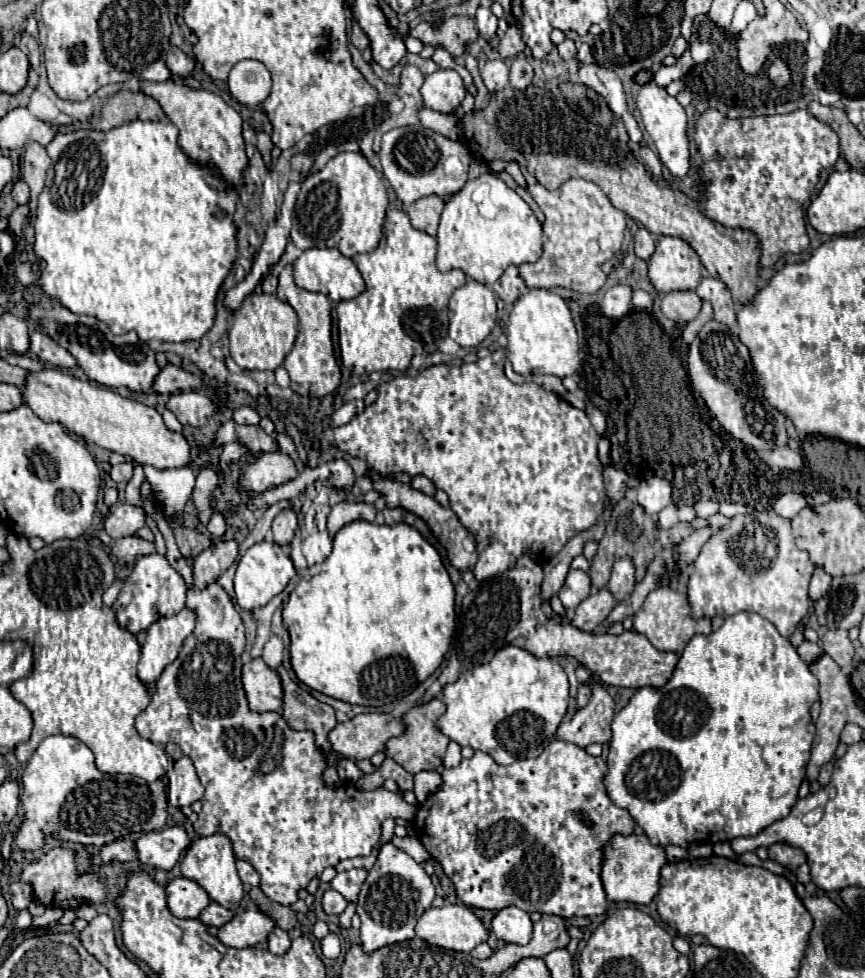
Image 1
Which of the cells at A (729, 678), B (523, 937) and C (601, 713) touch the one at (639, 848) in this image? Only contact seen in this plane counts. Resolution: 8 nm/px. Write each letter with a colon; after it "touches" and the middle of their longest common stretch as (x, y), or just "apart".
A: touches (651, 842)
B: apart
C: apart

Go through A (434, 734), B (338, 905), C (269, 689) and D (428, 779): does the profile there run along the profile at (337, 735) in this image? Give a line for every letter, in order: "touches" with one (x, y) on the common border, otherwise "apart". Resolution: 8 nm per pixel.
A: touches (395, 736)
B: apart
C: apart
D: apart

